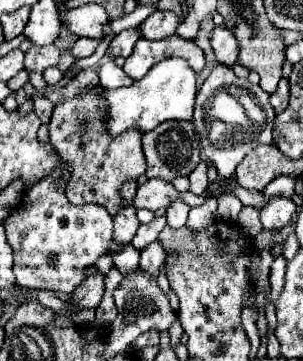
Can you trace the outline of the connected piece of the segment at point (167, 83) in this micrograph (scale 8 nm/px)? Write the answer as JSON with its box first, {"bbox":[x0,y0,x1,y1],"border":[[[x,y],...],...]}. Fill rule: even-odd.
{"bbox":[107,58,197,136],"border":[[[165,58],[155,64],[145,78],[133,82],[127,88],[107,90],[107,104],[109,104],[109,132],[113,136],[129,130],[139,128],[141,132],[153,130],[157,124],[167,120],[191,120],[195,108],[195,94],[197,94],[197,74],[189,68],[183,58]]]}

